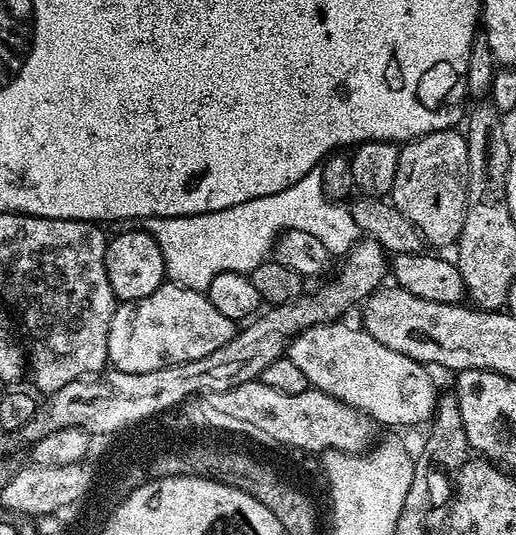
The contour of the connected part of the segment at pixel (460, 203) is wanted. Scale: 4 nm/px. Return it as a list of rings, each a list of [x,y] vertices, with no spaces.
[[[462,131],[430,132],[417,140],[406,141],[399,149],[397,178],[389,200],[397,210],[409,218],[422,233],[422,239],[431,244],[454,245],[463,233],[469,197],[469,150],[467,138]]]

